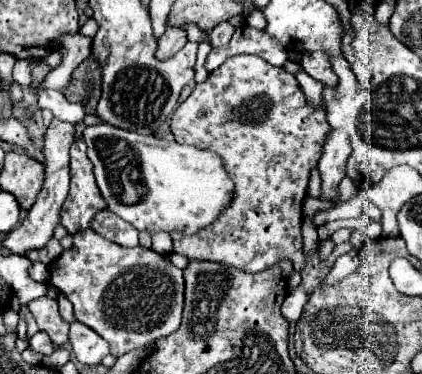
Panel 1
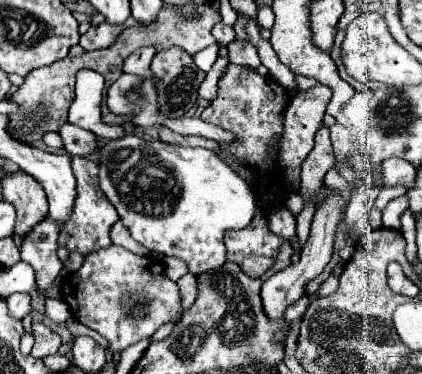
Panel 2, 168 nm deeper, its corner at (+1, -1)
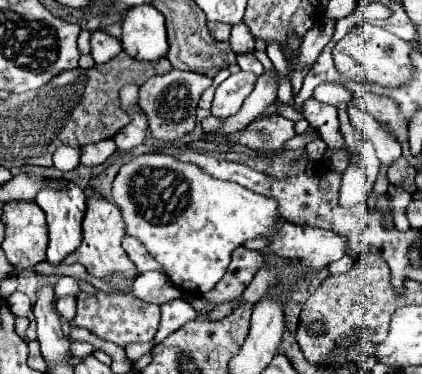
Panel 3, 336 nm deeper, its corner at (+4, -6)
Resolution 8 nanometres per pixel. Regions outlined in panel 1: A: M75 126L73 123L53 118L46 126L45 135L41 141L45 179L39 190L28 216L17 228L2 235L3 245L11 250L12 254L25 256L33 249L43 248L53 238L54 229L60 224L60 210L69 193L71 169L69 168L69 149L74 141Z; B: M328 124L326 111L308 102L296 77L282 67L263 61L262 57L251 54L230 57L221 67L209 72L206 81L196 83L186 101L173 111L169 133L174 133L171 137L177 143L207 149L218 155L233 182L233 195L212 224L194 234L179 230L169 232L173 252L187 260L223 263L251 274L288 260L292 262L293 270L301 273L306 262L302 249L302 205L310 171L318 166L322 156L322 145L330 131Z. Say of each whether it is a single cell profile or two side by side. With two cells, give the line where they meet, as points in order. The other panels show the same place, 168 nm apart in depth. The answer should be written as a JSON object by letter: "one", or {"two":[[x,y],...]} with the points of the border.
{"A":"one","B":"one"}

